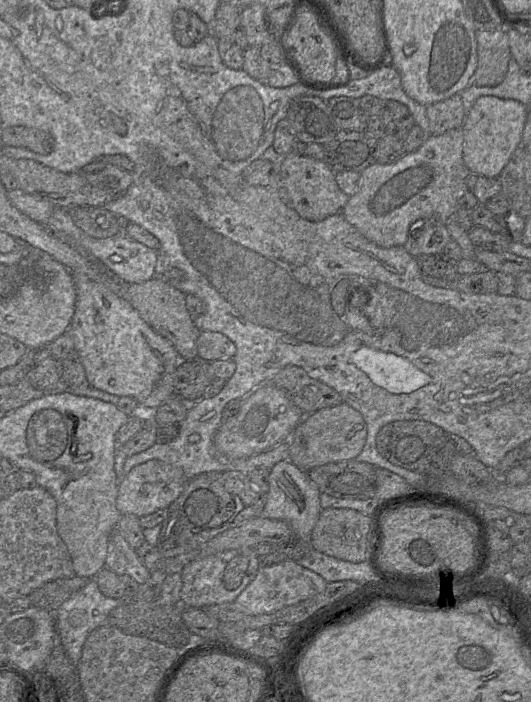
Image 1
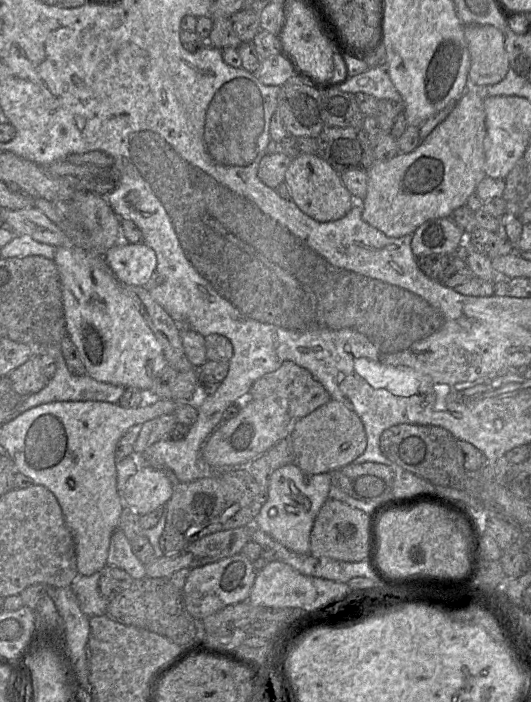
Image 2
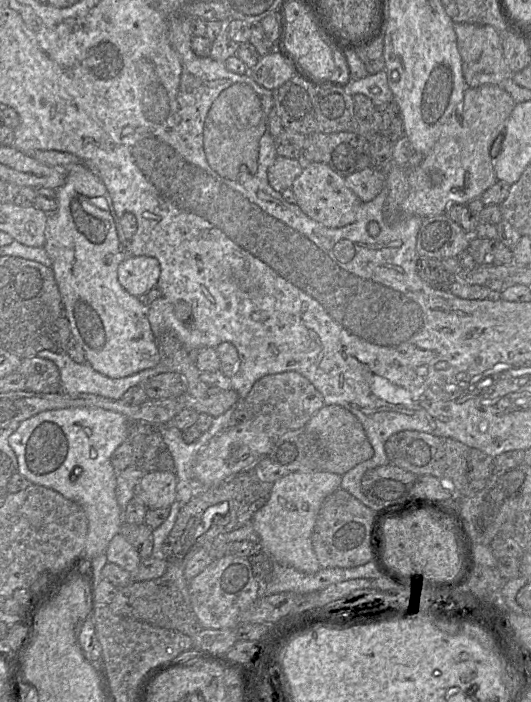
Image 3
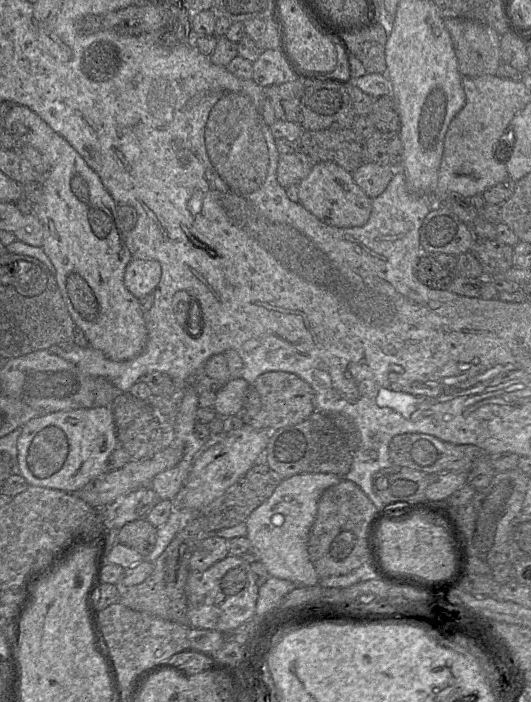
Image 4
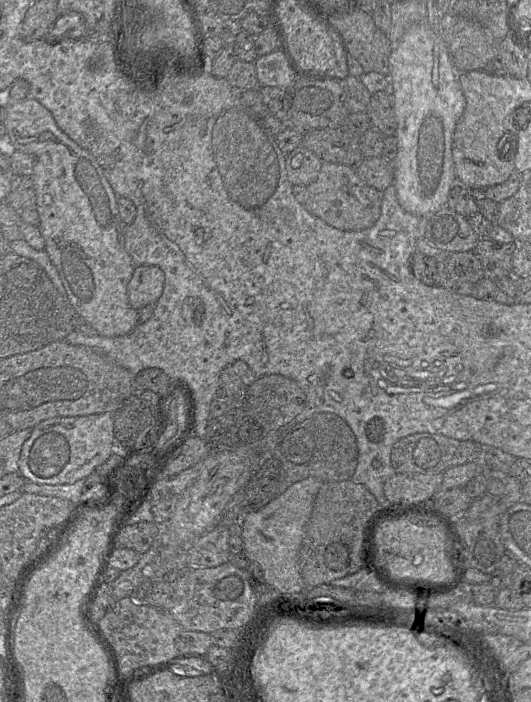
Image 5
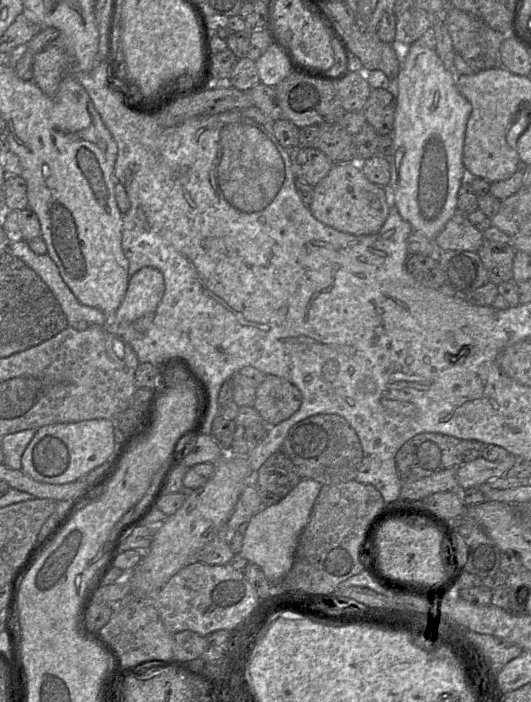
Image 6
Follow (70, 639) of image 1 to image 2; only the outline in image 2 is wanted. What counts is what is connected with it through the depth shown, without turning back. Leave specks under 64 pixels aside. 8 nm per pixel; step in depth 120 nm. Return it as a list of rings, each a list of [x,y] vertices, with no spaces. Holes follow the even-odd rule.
[[[101,571],[90,576],[79,575],[71,584],[70,589],[82,612],[88,616],[104,615],[108,606],[108,601],[99,592],[99,579]]]

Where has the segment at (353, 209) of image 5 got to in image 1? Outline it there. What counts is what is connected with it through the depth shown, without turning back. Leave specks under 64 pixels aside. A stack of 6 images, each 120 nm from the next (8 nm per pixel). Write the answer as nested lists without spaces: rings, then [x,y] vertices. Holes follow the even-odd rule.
[[[296,153],[283,156],[279,172],[280,186],[286,188],[290,197],[290,206],[302,218],[321,221],[342,211],[350,196],[340,189],[336,182],[336,172],[324,160]]]

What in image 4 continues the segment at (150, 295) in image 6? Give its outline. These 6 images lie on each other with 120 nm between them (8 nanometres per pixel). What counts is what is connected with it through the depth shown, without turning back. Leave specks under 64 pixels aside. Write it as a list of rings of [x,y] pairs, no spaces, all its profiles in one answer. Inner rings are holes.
[[[132,259],[124,272],[124,285],[136,298],[141,299],[153,293],[162,275],[162,268],[156,260]]]

